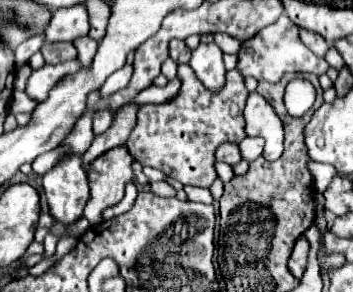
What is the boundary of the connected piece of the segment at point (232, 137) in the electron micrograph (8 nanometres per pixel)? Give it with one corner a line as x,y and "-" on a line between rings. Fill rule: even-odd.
180,64
178,72
182,82
180,94
170,104
140,106
136,126
126,146
142,166
158,168
182,184
208,188
218,178
214,168
216,148
224,142
240,144
246,138
242,110
248,90
244,86
244,76
238,74
236,68
226,74
226,86
218,90
218,94
206,90
188,64

